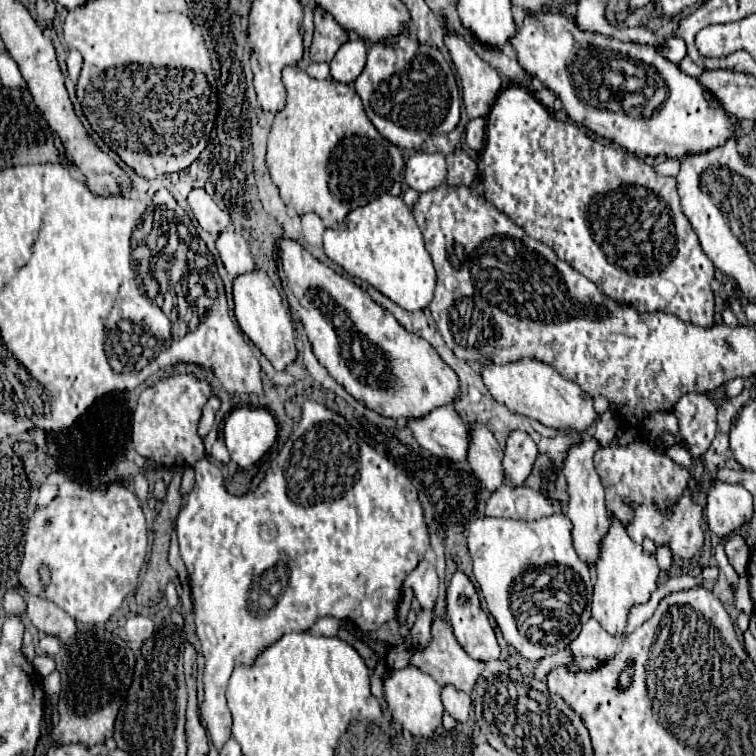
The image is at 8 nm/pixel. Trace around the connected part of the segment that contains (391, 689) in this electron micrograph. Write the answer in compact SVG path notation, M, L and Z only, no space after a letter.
M416 666L392 670L384 680L384 698L394 722L398 722L416 738L432 736L434 730L442 724L444 708L440 700L440 684L430 674L418 670Z

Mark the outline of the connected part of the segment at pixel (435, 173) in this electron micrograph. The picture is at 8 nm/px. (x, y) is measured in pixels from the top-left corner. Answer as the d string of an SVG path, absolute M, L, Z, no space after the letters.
M416 152L408 158L404 170L406 184L424 194L446 182L446 162L440 152Z

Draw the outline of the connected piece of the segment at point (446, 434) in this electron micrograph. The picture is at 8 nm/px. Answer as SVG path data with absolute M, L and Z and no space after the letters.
M452 406L432 410L426 418L408 420L408 428L422 448L450 460L466 460L470 446L470 424Z

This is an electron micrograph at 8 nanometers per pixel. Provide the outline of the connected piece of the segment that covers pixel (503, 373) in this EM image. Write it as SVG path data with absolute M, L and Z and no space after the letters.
M520 360L504 366L482 366L482 378L488 386L490 394L508 410L516 414L524 414L528 418L536 418L544 426L556 428L564 434L568 432L586 432L598 420L598 412L594 410L592 396L588 396L578 384L560 376L552 366L538 360Z

